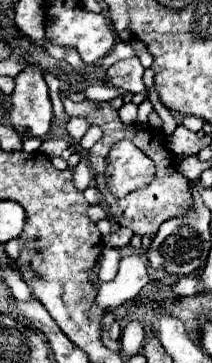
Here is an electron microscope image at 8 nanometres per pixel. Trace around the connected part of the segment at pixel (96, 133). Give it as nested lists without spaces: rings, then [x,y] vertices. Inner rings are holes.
[[[92,125],[83,138],[79,141],[79,146],[84,150],[89,150],[101,138],[101,129],[99,126]]]

